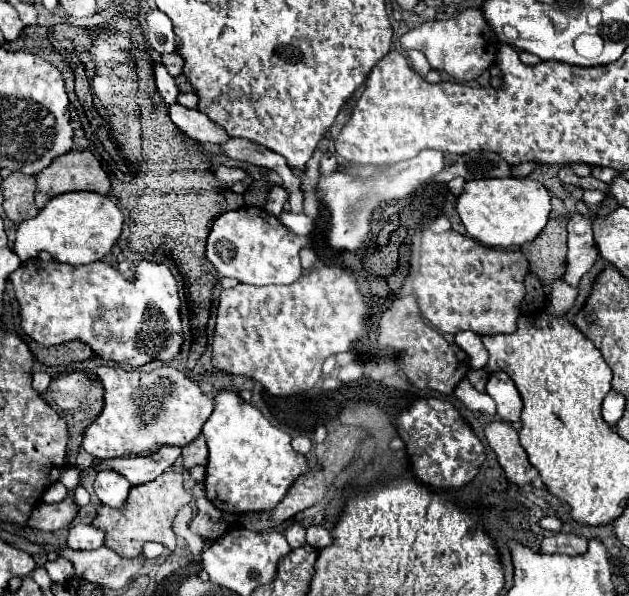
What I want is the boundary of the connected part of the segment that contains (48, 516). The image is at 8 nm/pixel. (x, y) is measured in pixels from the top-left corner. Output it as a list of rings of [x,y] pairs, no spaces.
[[[68,496],[66,500],[62,500],[60,504],[38,504],[30,518],[28,518],[28,526],[32,530],[42,530],[42,532],[54,532],[58,528],[68,526],[76,516],[76,508],[72,504],[72,496]]]

